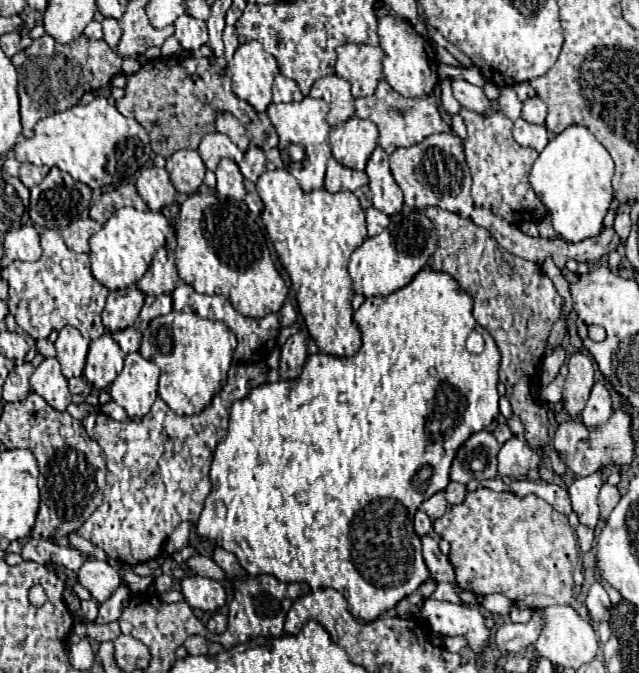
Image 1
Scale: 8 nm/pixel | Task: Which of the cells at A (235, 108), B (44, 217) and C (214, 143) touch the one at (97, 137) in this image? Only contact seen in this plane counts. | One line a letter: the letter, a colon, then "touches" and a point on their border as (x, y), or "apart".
A: touches (136, 121)
B: touches (72, 177)
C: apart

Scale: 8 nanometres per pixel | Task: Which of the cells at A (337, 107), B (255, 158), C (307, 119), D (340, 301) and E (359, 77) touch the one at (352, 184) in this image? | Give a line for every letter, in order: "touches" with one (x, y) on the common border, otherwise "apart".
A: apart
B: apart
C: touches (325, 171)
D: touches (337, 192)
E: apart

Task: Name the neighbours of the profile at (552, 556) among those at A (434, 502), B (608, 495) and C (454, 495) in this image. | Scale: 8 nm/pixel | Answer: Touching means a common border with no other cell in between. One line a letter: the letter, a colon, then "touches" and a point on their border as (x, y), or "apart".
A: touches (442, 514)
B: apart
C: touches (460, 502)

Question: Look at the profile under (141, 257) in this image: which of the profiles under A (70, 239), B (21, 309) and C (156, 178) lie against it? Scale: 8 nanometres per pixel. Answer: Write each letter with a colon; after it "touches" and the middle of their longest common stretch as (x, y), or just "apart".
A: touches (91, 236)
B: touches (93, 275)
C: touches (155, 211)

